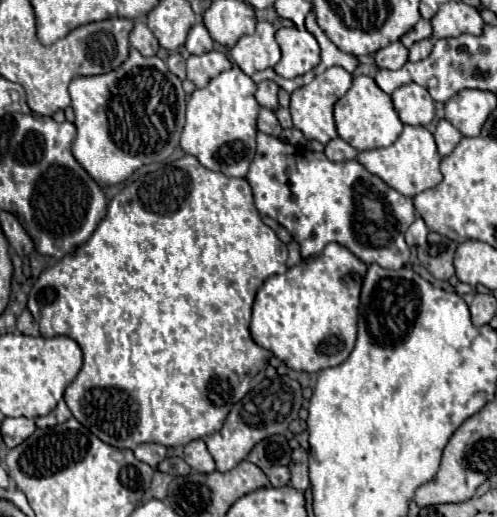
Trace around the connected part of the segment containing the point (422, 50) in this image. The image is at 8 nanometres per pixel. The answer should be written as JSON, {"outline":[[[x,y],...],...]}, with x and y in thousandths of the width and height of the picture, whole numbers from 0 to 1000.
{"outline":[[[843,77],[823,93],[823,120],[839,120],[851,116],[855,108],[863,108],[863,101],[871,97],[871,81],[867,77]]]}

